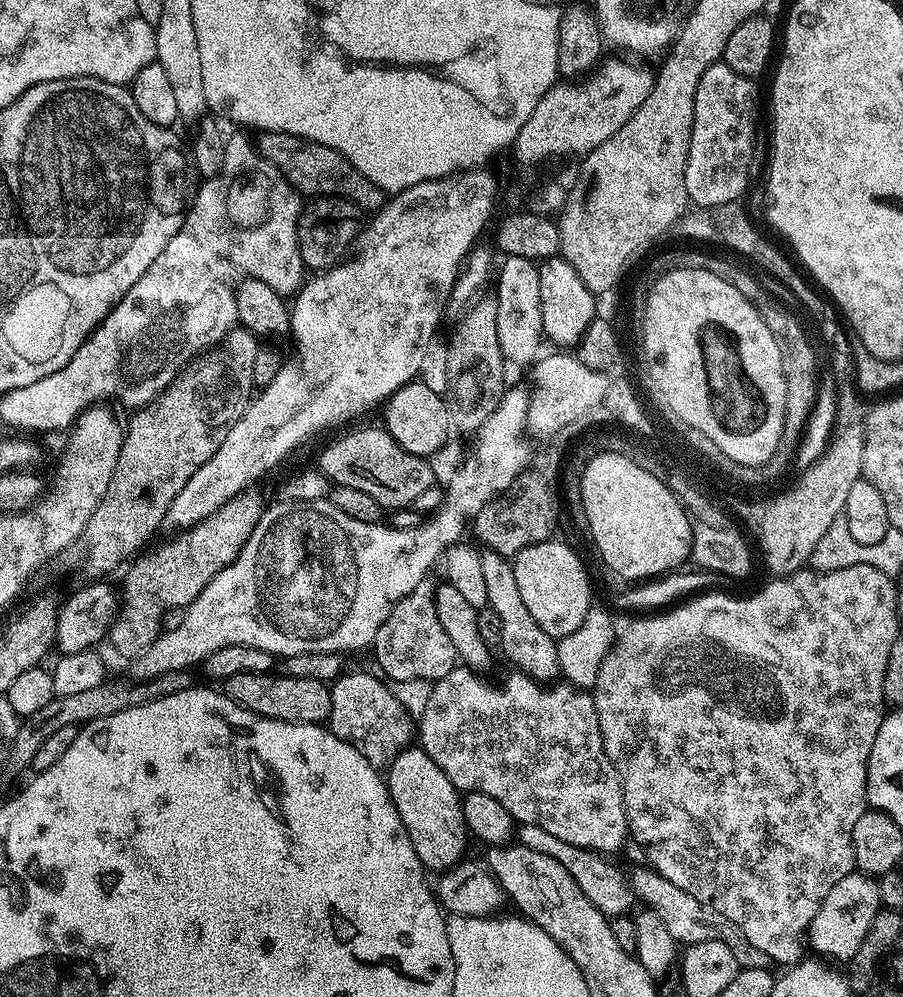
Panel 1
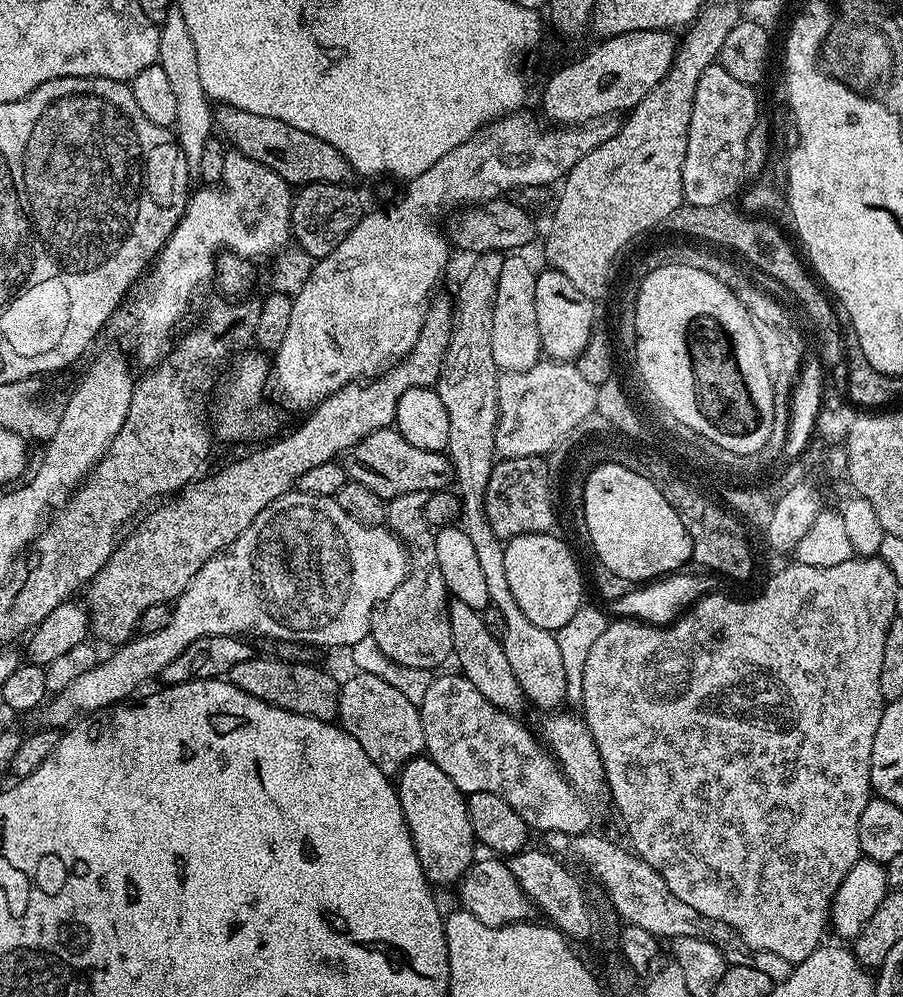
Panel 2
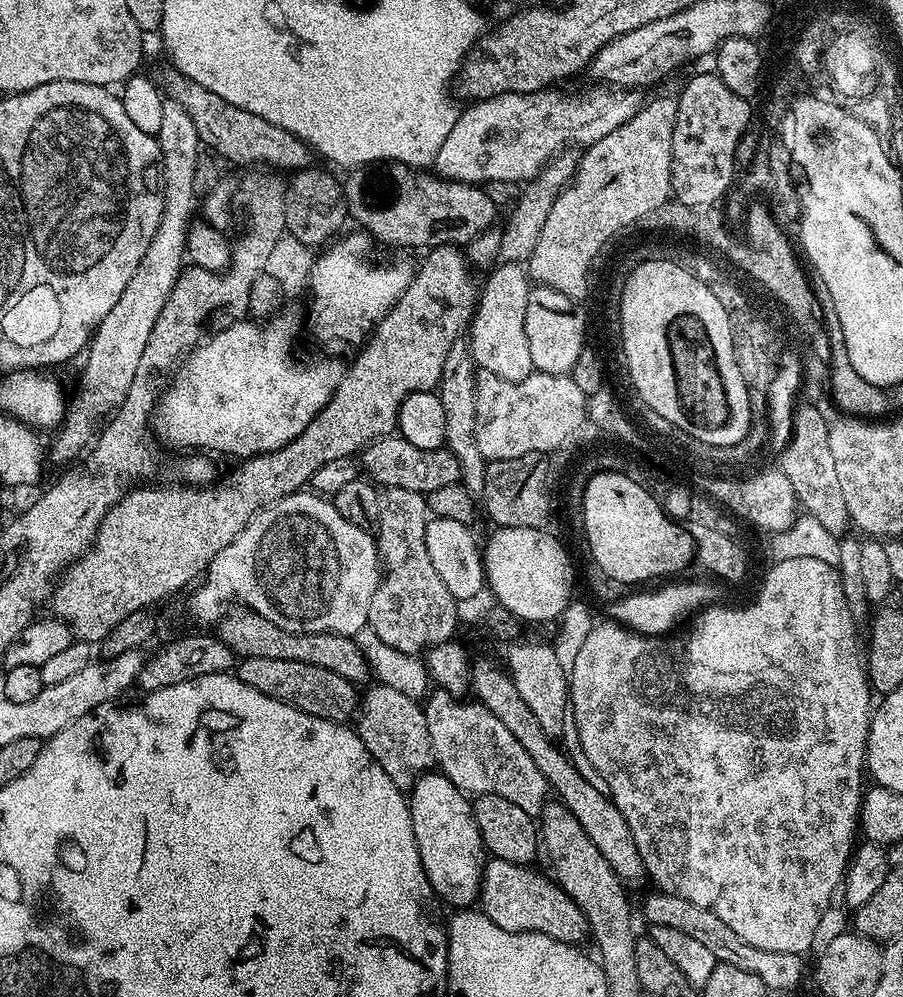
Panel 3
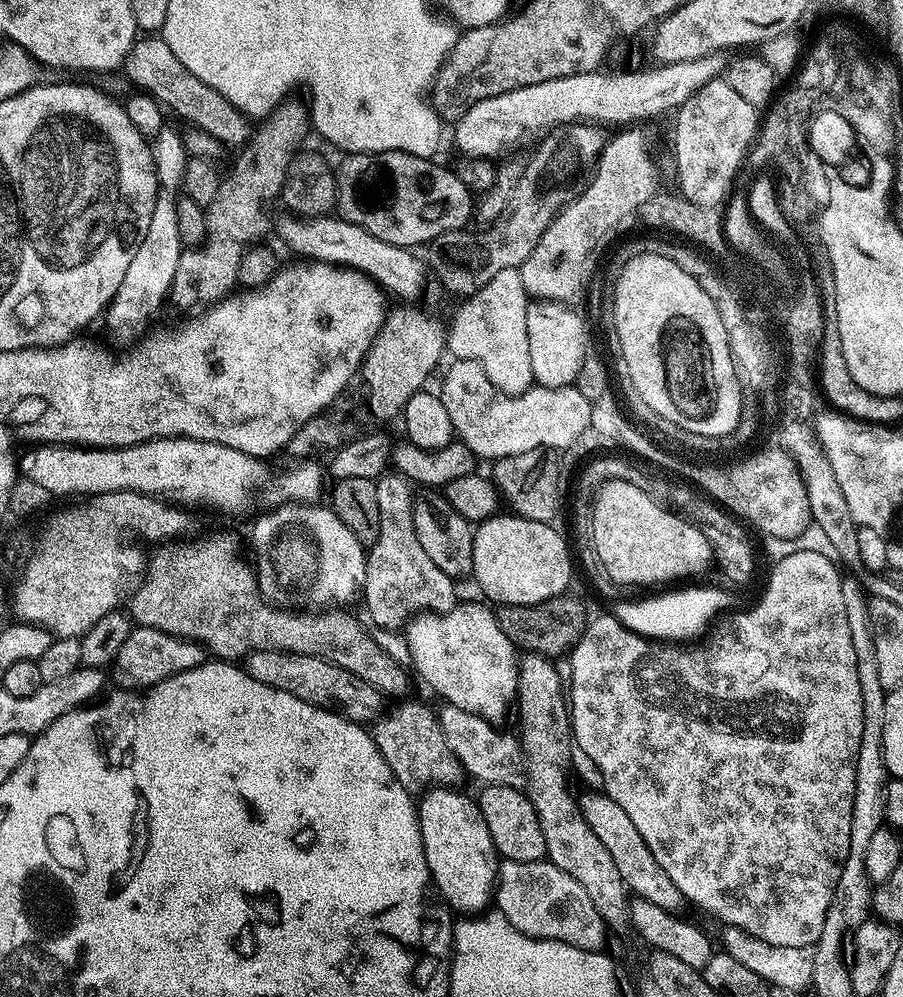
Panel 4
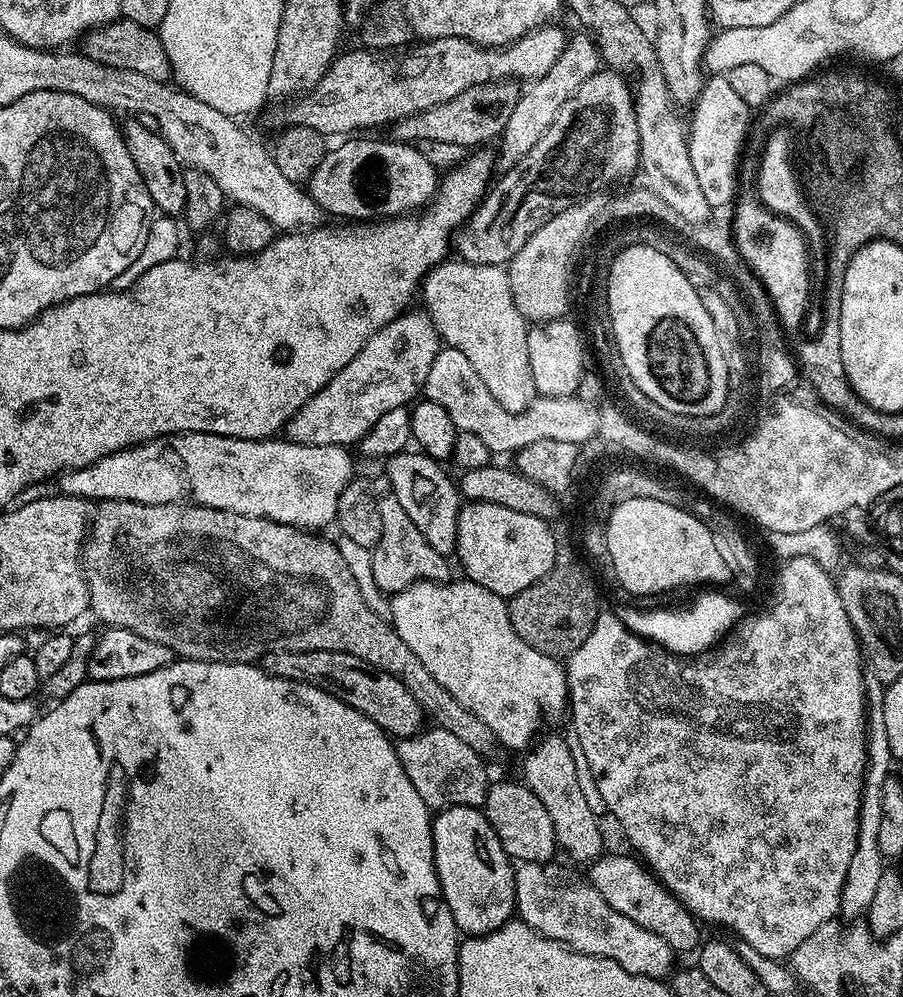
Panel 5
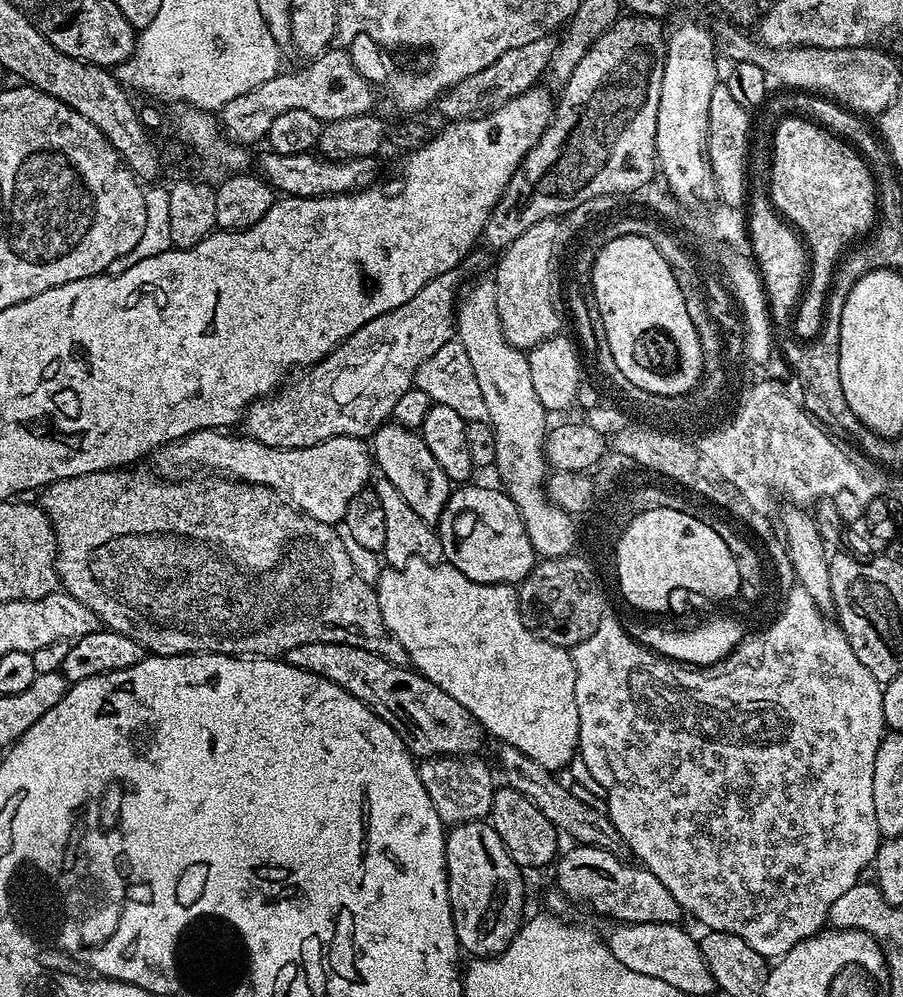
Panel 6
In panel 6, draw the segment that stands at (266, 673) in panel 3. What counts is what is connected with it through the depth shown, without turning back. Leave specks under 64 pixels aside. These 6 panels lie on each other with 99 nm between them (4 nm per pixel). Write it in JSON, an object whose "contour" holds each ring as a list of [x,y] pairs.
{"contour":[[[310,642],[306,646],[294,646],[286,654],[290,666],[298,666],[302,670],[310,670],[354,694],[378,718],[382,718],[402,738],[402,742],[408,747],[409,752],[416,758],[427,758],[430,756],[470,756],[479,753],[480,747],[485,740],[485,730],[476,719],[462,706],[462,702],[454,702],[446,690],[434,686],[421,672],[413,670],[403,664],[395,664],[378,654],[370,654],[358,646],[346,646],[338,642]]]}

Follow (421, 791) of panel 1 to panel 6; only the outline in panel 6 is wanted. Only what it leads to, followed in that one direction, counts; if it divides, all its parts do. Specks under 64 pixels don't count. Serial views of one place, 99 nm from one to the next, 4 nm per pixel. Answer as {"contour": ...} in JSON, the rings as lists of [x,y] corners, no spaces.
{"contour":[[[475,820],[474,822],[466,822],[465,824],[457,824],[449,827],[446,832],[446,870],[448,871],[448,901],[452,907],[452,917],[454,918],[454,926],[456,927],[456,937],[460,939],[460,947],[465,953],[473,952],[471,955],[476,958],[487,958],[497,956],[502,950],[506,950],[506,946],[510,941],[515,940],[516,931],[521,924],[525,923],[526,911],[524,912],[524,876],[525,873],[514,862],[514,858],[510,858],[510,854],[506,850],[506,846],[502,846],[502,838],[498,838],[498,834],[492,829],[491,823],[484,820]]]}

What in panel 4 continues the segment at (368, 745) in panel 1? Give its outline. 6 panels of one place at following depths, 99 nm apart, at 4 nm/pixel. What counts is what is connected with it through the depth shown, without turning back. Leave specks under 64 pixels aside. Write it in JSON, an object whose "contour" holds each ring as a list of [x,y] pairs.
{"contour":[[[400,704],[387,716],[388,713],[375,721],[371,729],[372,738],[382,758],[390,766],[393,776],[403,788],[416,794],[429,786],[459,785],[462,767],[440,729],[435,711],[431,712],[424,704]]]}

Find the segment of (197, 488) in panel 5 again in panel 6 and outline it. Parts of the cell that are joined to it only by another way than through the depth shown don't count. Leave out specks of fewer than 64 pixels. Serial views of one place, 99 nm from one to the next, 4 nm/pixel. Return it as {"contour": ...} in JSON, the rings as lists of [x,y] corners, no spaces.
{"contour":[[[207,428],[157,448],[154,453],[156,468],[160,471],[157,473],[176,478],[183,473],[180,472],[183,468],[209,468],[216,472],[212,474],[224,478],[272,488],[311,520],[333,526],[343,521],[350,498],[369,487],[374,476],[369,445],[358,436],[335,436],[305,448],[271,448],[251,440],[247,434],[228,435],[232,434]]]}

